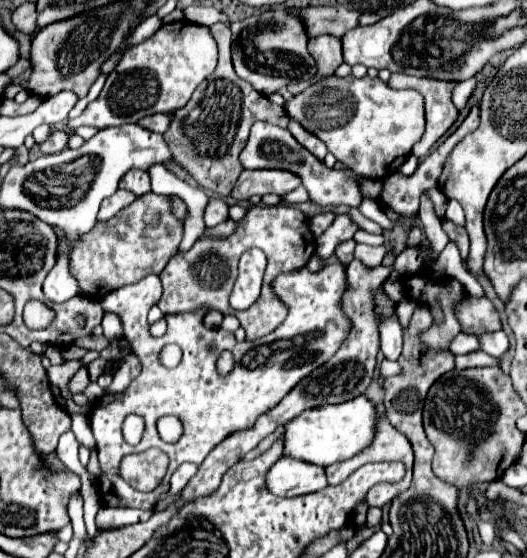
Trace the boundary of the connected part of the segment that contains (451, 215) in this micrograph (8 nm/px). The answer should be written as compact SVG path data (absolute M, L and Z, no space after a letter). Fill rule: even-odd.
M450 200L450 202L448 202L446 218L452 220L454 224L458 224L458 226L464 226L464 212L462 212L462 206L460 206L456 200Z

